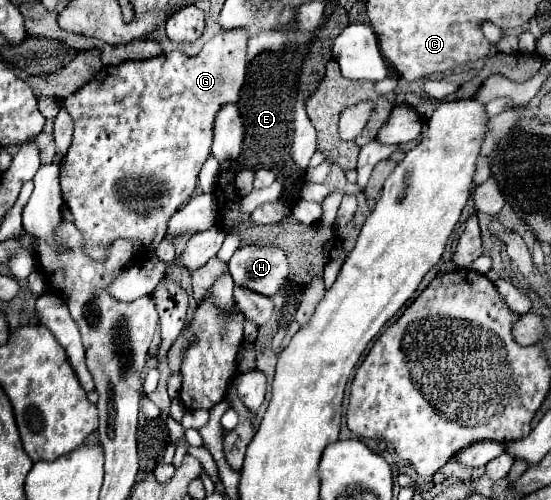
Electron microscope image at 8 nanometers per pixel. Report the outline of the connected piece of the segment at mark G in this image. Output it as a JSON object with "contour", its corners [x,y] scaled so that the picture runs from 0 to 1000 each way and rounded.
{"contour":[[[399,62],[388,78],[381,78],[367,94],[367,102],[356,114],[341,114],[330,102],[309,102],[309,106],[294,106],[294,110],[258,118],[258,122],[225,122],[218,130],[207,130],[207,134],[189,134],[178,150],[171,150],[171,158],[163,158],[163,166],[156,166],[156,174],[145,174],[134,190],[127,190],[127,198],[120,198],[113,206],[113,214],[127,226],[131,242],[134,242],[131,290],[127,290],[123,306],[116,310],[113,326],[109,326],[113,394],[116,394],[120,414],[134,430],[134,450],[156,474],[156,506],[167,518],[185,518],[192,510],[200,486],[207,478],[218,478],[218,474],[221,478],[243,478],[243,482],[258,486],[258,494],[265,494],[269,502],[283,502],[287,486],[301,474],[309,434],[348,394],[348,386],[356,378],[359,346],[363,346],[367,330],[374,326],[374,318],[381,314],[385,258],[388,258],[392,226],[410,206],[428,206],[432,194],[436,194],[436,178],[439,178],[443,158],[446,158],[446,82],[450,82],[446,62]]]}

